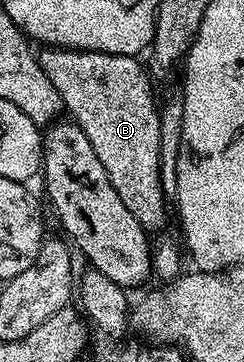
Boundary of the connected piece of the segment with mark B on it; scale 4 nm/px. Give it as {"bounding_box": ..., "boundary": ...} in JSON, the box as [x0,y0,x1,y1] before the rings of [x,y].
{"bounding_box":[38,47,168,231],"boundary":[[[44,47],[39,50],[38,60],[46,79],[54,83],[54,91],[62,99],[67,116],[90,139],[98,163],[106,167],[106,175],[118,191],[118,199],[126,203],[126,211],[138,219],[145,231],[160,229],[168,221],[168,205],[160,182],[160,112],[158,101],[152,98],[150,74],[136,57],[117,53],[95,53],[85,49],[57,49]]]}

